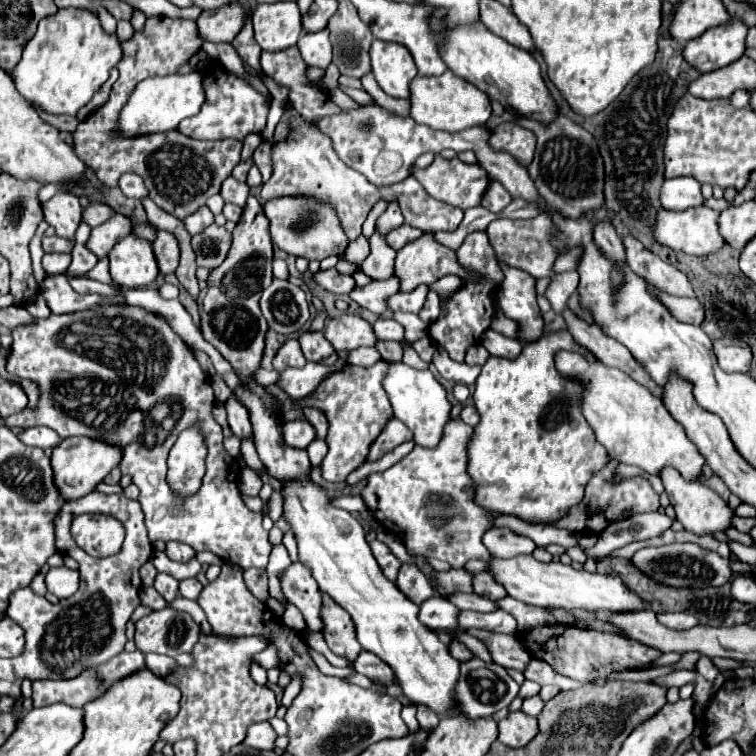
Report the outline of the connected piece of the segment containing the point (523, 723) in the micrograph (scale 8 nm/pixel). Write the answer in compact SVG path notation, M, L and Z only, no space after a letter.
M522 710L510 712L504 720L498 722L498 740L510 748L526 746L538 732L538 722L534 716L524 714Z

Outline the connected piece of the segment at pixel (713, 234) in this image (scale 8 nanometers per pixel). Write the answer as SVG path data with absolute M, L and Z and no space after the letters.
M708 206L688 208L684 212L660 210L656 228L654 228L654 238L672 250L682 250L686 254L696 254L696 256L706 256L706 254L716 252L722 246L726 246L726 242L722 240L720 232L718 232L718 212Z

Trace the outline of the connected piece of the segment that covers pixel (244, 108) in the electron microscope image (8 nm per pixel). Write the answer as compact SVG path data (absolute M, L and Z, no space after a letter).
M212 64L208 66L208 70L204 70L204 88L206 88L206 102L202 104L198 116L182 120L182 124L178 126L182 134L198 140L222 140L222 138L244 140L248 132L262 132L268 114L268 102L242 78L236 78L224 68Z

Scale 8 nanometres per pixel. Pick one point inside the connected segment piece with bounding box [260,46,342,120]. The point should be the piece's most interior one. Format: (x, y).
(287, 68)

